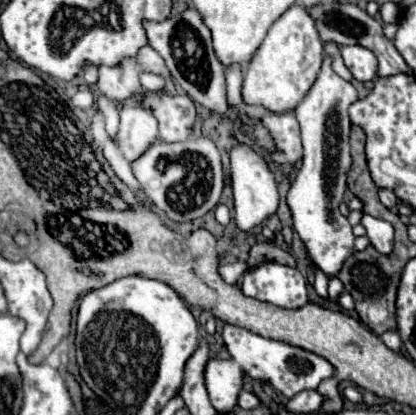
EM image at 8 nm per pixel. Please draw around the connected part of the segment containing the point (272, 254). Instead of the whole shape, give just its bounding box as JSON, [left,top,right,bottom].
[246,243,296,269]

